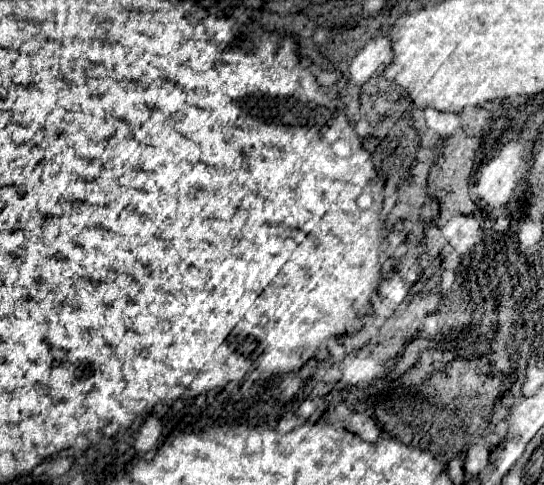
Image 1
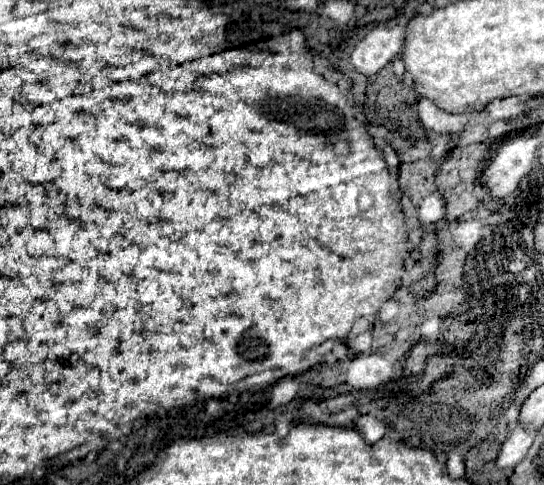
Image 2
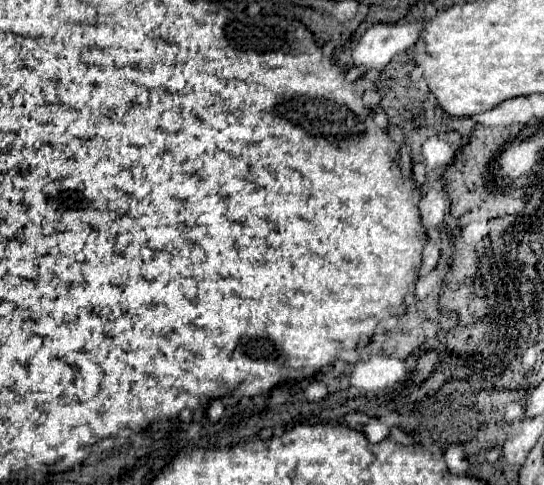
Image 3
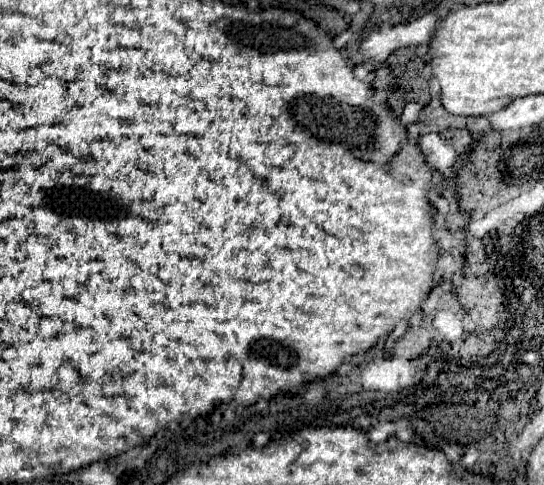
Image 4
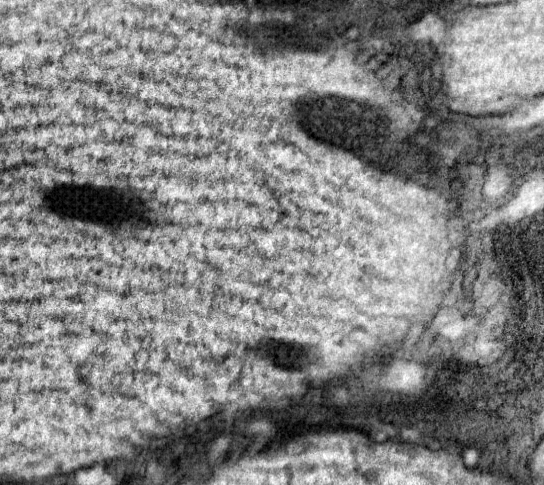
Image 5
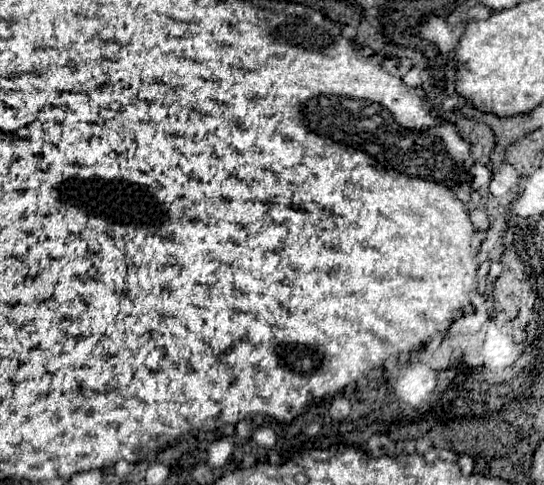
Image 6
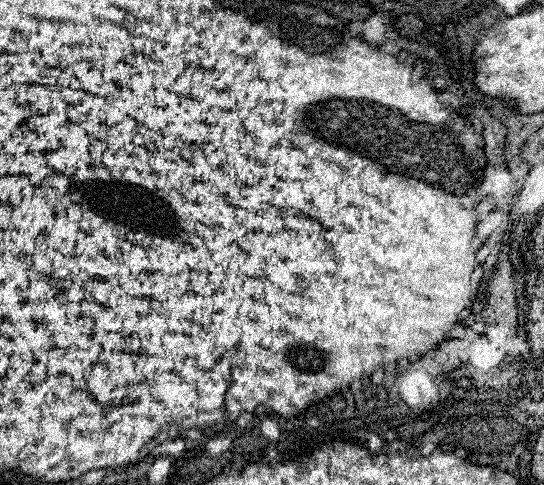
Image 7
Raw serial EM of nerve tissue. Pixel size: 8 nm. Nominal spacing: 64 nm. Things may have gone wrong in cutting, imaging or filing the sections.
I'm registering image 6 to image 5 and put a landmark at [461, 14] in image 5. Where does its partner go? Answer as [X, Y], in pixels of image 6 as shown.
[467, 16]

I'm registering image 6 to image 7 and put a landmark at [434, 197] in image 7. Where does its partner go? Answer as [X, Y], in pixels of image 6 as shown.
[441, 199]

